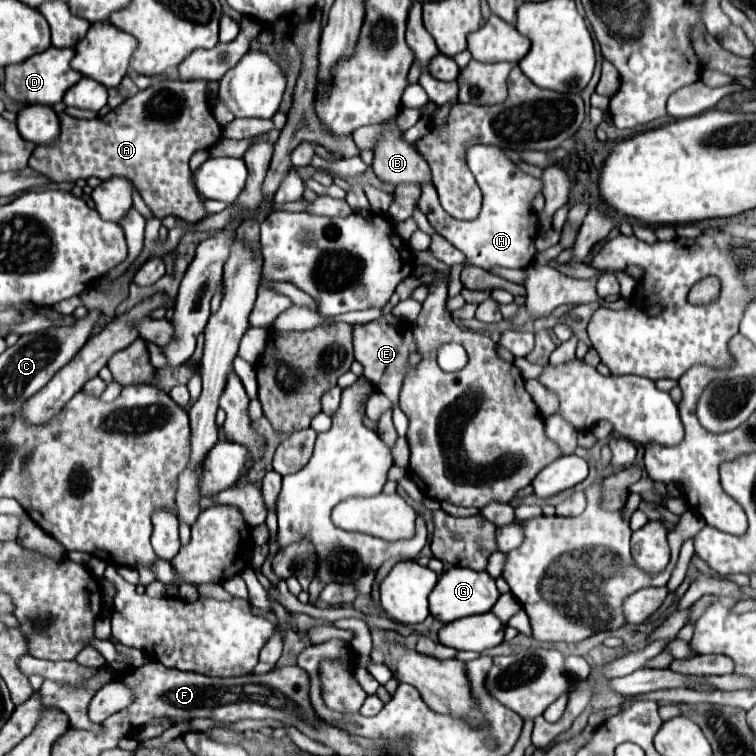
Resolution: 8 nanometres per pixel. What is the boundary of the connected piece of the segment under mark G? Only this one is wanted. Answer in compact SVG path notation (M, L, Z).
M452 566L450 570L446 570L438 584L434 586L434 590L428 596L430 602L430 614L440 620L442 624L464 618L464 616L472 616L472 614L484 614L488 612L496 600L498 600L500 592L494 584L494 578L486 572L476 572L470 568L462 568L462 566Z

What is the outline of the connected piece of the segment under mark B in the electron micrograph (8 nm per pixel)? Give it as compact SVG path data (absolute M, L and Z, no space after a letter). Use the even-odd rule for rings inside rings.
M394 120L384 122L384 136L374 150L374 174L392 186L418 184L422 188L422 184L432 182L430 168L414 146L402 142L400 136Z

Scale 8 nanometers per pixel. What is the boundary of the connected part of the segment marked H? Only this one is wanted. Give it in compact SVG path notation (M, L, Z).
M476 144L466 154L468 166L484 192L484 204L480 210L480 218L472 222L456 220L438 202L438 194L434 186L424 186L418 208L426 214L430 224L438 234L446 236L446 240L466 254L472 266L480 266L484 270L492 270L494 266L502 268L524 268L534 260L534 238L536 238L536 216L532 216L532 200L542 192L542 180L522 172L498 146Z

